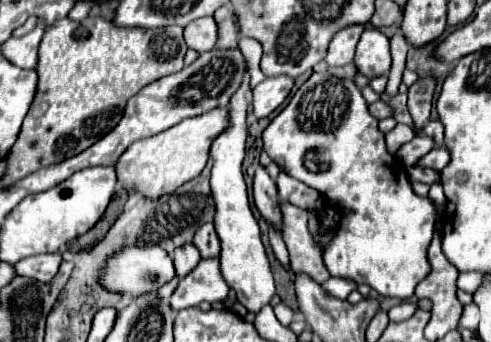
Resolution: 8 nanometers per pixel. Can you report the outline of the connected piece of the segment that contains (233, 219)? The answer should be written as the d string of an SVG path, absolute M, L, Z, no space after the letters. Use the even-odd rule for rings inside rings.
M245 73L243 85L231 97L231 105L229 105L231 127L225 133L221 133L211 145L211 159L215 163L211 171L211 191L217 205L215 229L221 239L221 273L227 285L237 293L237 301L249 313L259 313L265 305L269 305L271 297L275 295L275 283L273 283L269 261L259 237L259 225L249 207L247 185L241 173L241 163L245 157L245 137L247 137L247 127L245 127L245 117L247 117L245 93L247 91L249 91L249 75Z

